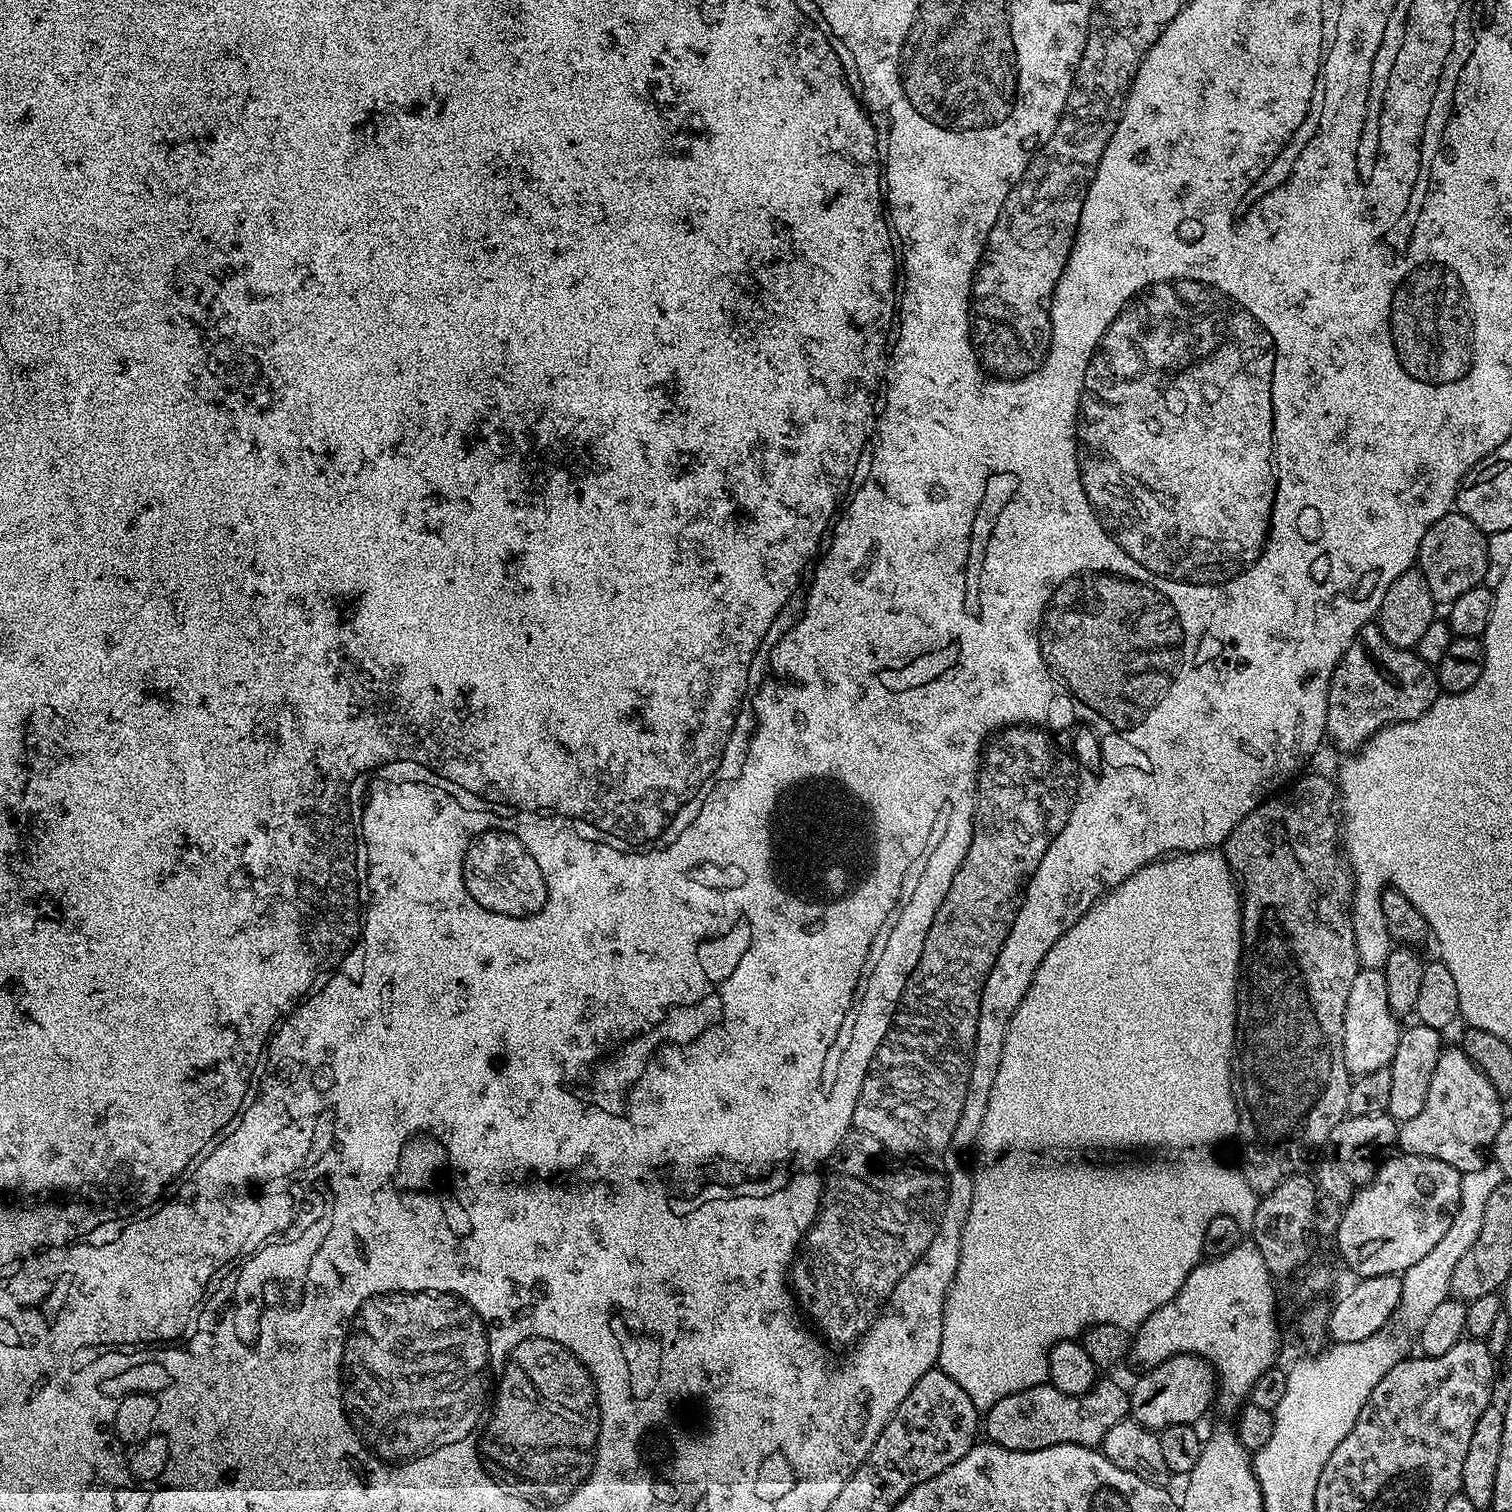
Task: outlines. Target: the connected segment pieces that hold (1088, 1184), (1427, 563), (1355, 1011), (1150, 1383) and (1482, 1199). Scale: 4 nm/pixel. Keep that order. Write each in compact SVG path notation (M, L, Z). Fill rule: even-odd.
M1223 851L1181 852L1155 860L1152 864L1147 864L1142 870L1138 870L1130 878L1126 878L1126 882L1122 882L1118 887L1104 893L1099 900L1094 901L1081 914L1078 922L1071 924L1060 935L1058 942L1054 942L1054 946L1050 946L1046 958L1042 958L1042 962L1034 974L1018 1010L1010 1018L1008 1029L1004 1035L998 1074L994 1074L994 1086L990 1090L986 1114L982 1118L982 1126L980 1127L984 1131L984 1136L1004 1136L1004 1140L1000 1140L1000 1144L1008 1144L1008 1148L1000 1148L1000 1156L988 1156L988 1152L984 1152L984 1144L977 1140L974 1145L976 1165L971 1165L970 1168L972 1201L962 1230L956 1281L954 1286L949 1287L948 1299L944 1301L942 1346L940 1347L938 1361L938 1367L946 1374L950 1374L950 1378L954 1378L954 1382L958 1382L958 1386L962 1390L966 1390L966 1394L970 1396L970 1401L974 1402L976 1409L987 1410L994 1407L998 1402L1002 1402L1002 1398L1006 1398L1010 1394L1018 1394L1022 1390L1045 1383L1048 1380L1048 1355L1052 1345L1063 1340L1076 1340L1083 1337L1085 1331L1093 1328L1096 1324L1109 1324L1125 1330L1135 1330L1139 1328L1142 1322L1146 1322L1146 1318L1150 1318L1150 1314L1154 1314L1154 1310L1166 1306L1166 1302L1170 1302L1170 1298L1174 1298L1174 1294L1178 1294L1178 1290L1182 1290L1182 1282L1186 1282L1186 1278L1195 1270L1196 1265L1201 1263L1202 1234L1206 1234L1206 1226L1210 1223L1210 1218L1229 1216L1234 1218L1234 1222L1238 1222L1240 1228L1251 1229L1256 1213L1258 1194L1254 1190L1250 1190L1250 1186L1244 1181L1243 1171L1239 1167L1231 1168L1230 1165L1223 1164L1224 1160L1220 1156L1214 1158L1212 1152L1188 1152L1188 1148L1184 1148L1184 1144L1212 1144L1212 1140L1220 1142L1220 1136L1225 1136L1228 1141L1231 1141L1237 1135L1240 1126L1240 1114L1236 1110L1236 1100L1232 1097L1232 1062L1236 1046L1236 986L1240 975L1240 949L1244 947L1244 935L1240 921L1241 903L1242 893L1238 887L1237 877L1234 875L1232 867L1228 865L1228 859L1224 856ZM1028 1124L1044 1124L1044 1132L1048 1132L1048 1124L1052 1124L1052 1128L1056 1128L1056 1132L1060 1132L1060 1128L1068 1128L1068 1132L1064 1132L1064 1136L1068 1136L1068 1140L1072 1140L1072 1144L1052 1144L1052 1152L1048 1152L1048 1144L1044 1144L1044 1152L1032 1152L1032 1148L1028 1148L1028 1152L1024 1152L1024 1148L1020 1148L1020 1144L1028 1144L1028 1140L1032 1140L1032 1136L1040 1136L1040 1128L1028 1128ZM1152 1128L1180 1128L1180 1132L1168 1132L1168 1136L1164 1136L1164 1132L1152 1132ZM1084 1136L1092 1136L1092 1140L1156 1140L1156 1144L1076 1144L1076 1140L1084 1140ZM1172 1140L1176 1140L1176 1144L1180 1144L1180 1148L1172 1148L1172 1152L1168 1152L1168 1156L1164 1156L1164 1152L1156 1152L1156 1148L1160 1148L1160 1144L1172 1144Z
M1455 510L1447 512L1426 534L1420 543L1418 570L1426 578L1426 586L1430 586L1430 594L1437 605L1447 606L1455 602L1466 590L1484 584L1487 570L1488 536Z
M1361 967L1354 978L1354 986L1350 986L1350 998L1346 998L1346 1018L1342 1018L1342 1054L1346 1058L1346 1070L1355 1078L1389 1067L1394 1050L1398 1050L1401 1031L1401 1021L1388 1005L1383 971Z
M1175 1356L1147 1369L1143 1375L1130 1388L1130 1416L1143 1428L1159 1430L1179 1424L1196 1424L1207 1414L1208 1407L1214 1404L1218 1392L1212 1365L1201 1356Z
M1486 1162L1478 1170L1461 1175L1460 1205L1450 1222L1450 1230L1446 1230L1446 1235L1438 1241L1434 1250L1430 1250L1430 1254L1426 1254L1426 1258L1414 1262L1414 1266L1410 1266L1400 1276L1400 1304L1391 1318L1393 1325L1404 1324L1406 1331L1419 1333L1422 1322L1426 1322L1426 1318L1442 1301L1449 1299L1454 1266L1458 1266L1458 1258L1462 1258L1462 1254L1474 1246L1478 1230L1482 1230L1482 1214L1486 1214L1486 1202L1504 1181L1502 1170L1494 1162Z

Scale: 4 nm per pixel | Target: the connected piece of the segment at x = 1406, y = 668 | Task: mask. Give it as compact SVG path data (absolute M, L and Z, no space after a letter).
M1369 622L1361 630L1359 637L1342 654L1328 687L1328 709L1326 710L1326 736L1333 740L1344 754L1355 753L1378 730L1391 724L1401 724L1413 720L1434 703L1441 695L1440 681L1436 679L1435 667L1427 664L1410 648L1399 648L1388 641L1375 623Z

